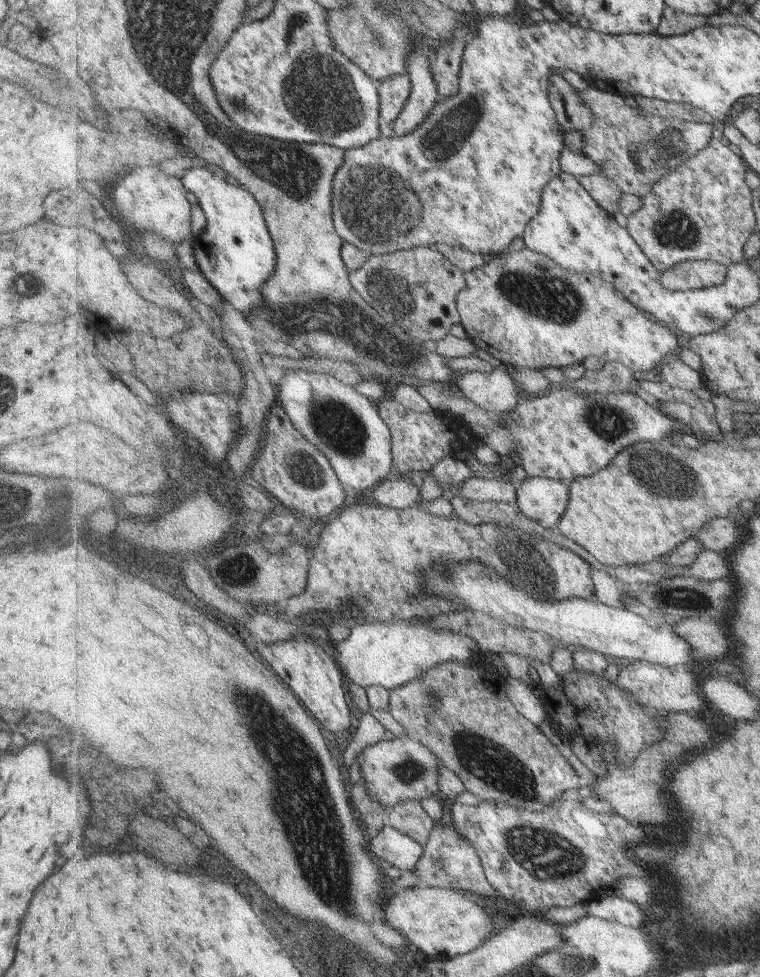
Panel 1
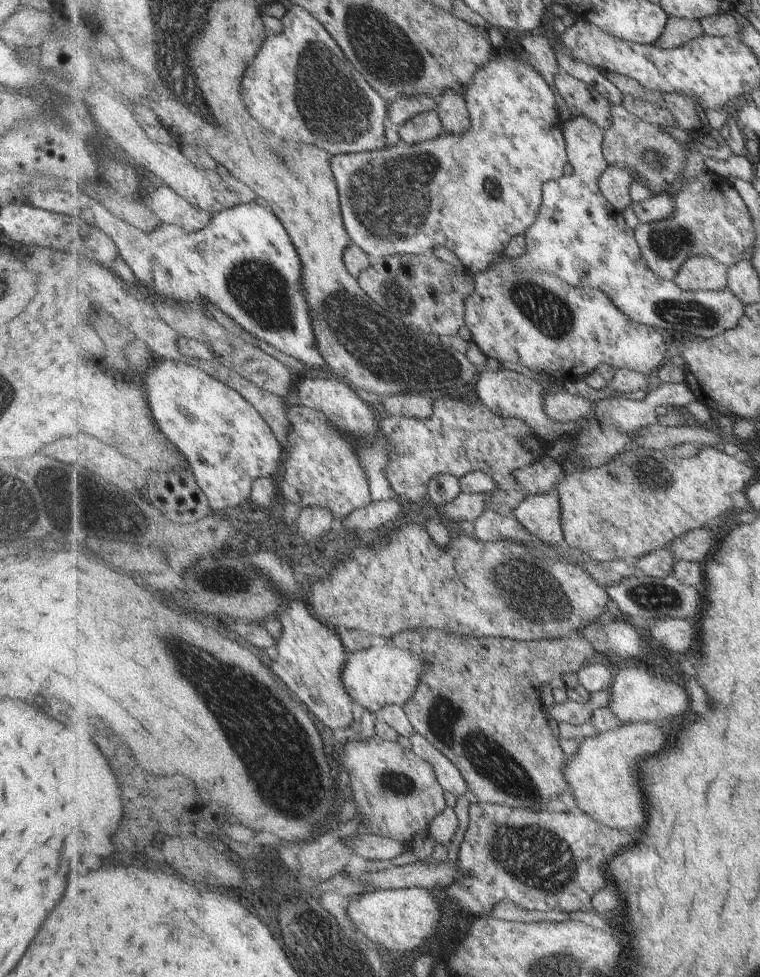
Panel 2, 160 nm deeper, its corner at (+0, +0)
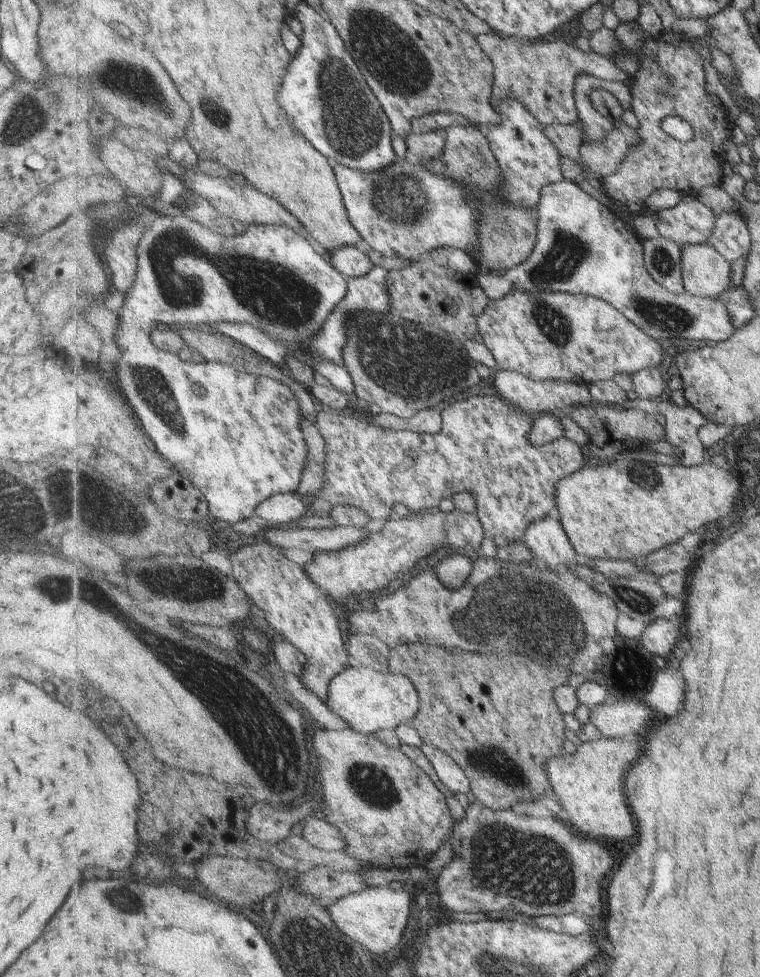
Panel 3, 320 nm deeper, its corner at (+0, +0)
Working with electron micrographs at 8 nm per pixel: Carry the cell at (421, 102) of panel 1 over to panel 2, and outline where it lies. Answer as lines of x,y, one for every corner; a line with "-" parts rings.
427,111
413,117
398,128
398,131
407,145
419,145
425,141
438,139
445,134
437,111

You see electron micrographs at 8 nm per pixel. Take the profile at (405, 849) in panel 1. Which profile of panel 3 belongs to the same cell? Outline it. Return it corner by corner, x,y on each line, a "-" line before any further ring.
322,814
310,815
301,820
301,836
310,845
323,850
339,850
344,852
346,840
342,837
340,830
329,824

